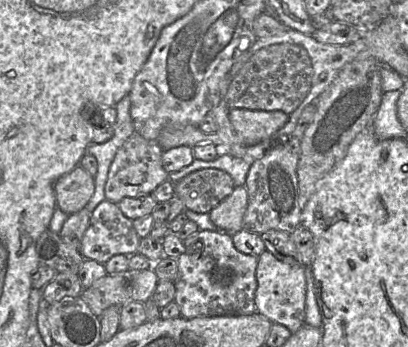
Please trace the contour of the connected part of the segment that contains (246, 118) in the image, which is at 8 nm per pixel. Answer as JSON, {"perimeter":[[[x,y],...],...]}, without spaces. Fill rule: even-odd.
{"perimeter":[[[232,108],[229,119],[236,133],[246,145],[254,145],[271,137],[288,121],[283,111],[263,111]]]}

